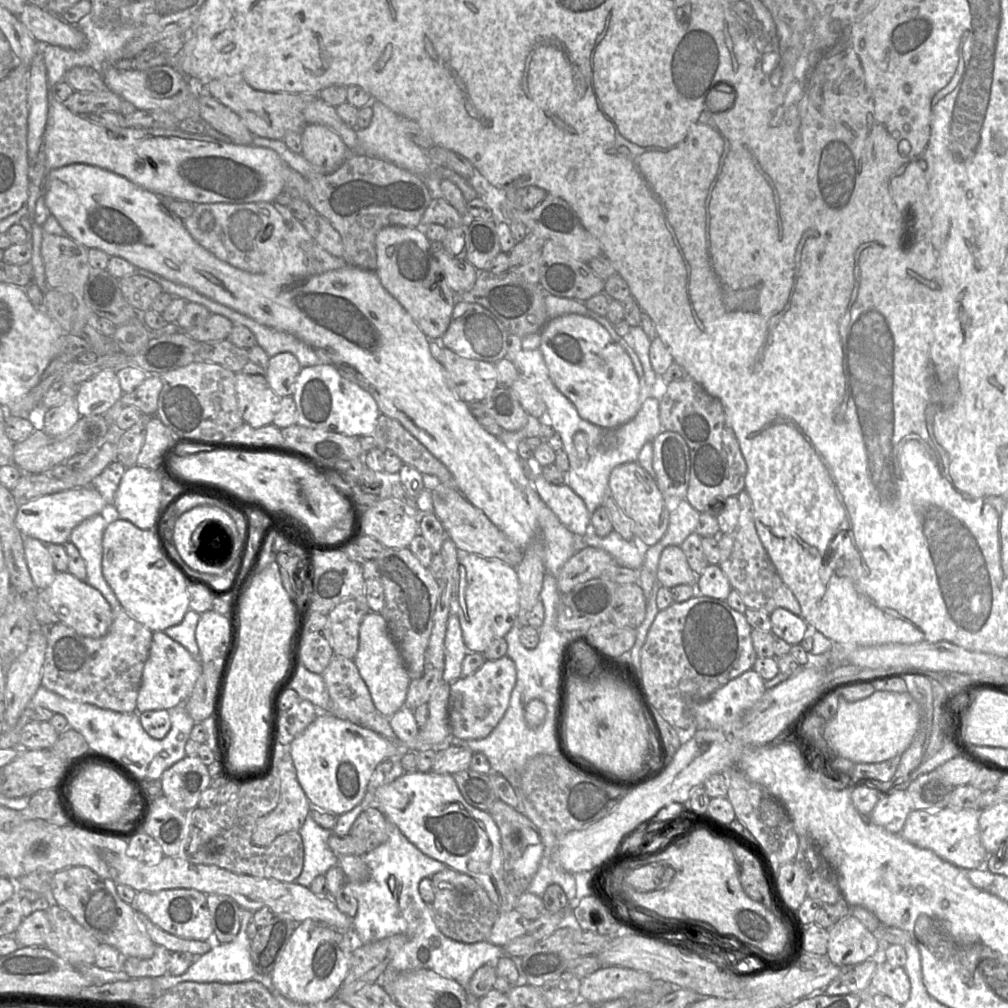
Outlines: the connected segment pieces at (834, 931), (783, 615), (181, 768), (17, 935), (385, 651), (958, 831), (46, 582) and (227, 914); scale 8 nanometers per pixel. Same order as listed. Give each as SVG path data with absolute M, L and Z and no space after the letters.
M851 914L828 929L827 956L832 964L852 968L876 957L879 940Z
M777 608L770 614L771 632L789 643L800 644L807 633L807 623L800 615L795 615L785 608Z
M186 756L170 768L160 778L163 795L178 810L191 812L199 803L203 791L212 782L205 765L198 756Z
M38 910L23 918L13 936L19 947L45 947L50 931L45 910Z
M369 611L363 617L359 629L358 651L353 661L381 715L390 718L404 706L411 679L381 614Z
M952 807L913 809L908 814L900 835L911 844L934 852L960 869L977 869L988 857L980 840L979 811Z
M24 537L24 553L35 586L40 591L48 588L53 583L57 571L47 544L35 538Z
M206 895L213 930L220 944L230 943L240 930L240 907L229 896Z

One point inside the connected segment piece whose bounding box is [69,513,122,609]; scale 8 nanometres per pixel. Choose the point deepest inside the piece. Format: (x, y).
(88, 535)

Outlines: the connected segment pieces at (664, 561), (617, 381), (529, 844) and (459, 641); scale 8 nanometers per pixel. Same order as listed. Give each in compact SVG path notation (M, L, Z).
M670 545L661 552L657 579L660 586L671 589L680 584L696 586L699 574L689 566L680 546Z
M567 314L549 321L541 335L541 345L550 377L576 407L579 415L604 428L617 428L631 421L641 408L641 387L633 362L625 349L597 321L578 314Z
M497 799L488 811L497 824L502 847L503 877L508 889L519 897L527 888L537 872L544 856L544 845L542 843L538 828L520 811Z
M450 613L444 640L444 670L443 681L452 684L461 678L462 662L468 654L458 616Z

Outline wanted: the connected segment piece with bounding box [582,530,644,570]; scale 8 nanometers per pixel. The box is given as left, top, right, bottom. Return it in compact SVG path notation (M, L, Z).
M614 530L606 537L599 537L594 532L588 532L582 538L584 545L606 551L620 566L633 570L639 570L642 566L644 548L636 540L625 540Z

